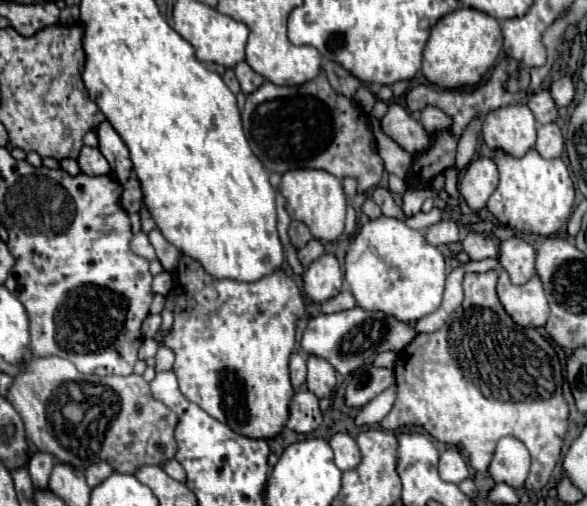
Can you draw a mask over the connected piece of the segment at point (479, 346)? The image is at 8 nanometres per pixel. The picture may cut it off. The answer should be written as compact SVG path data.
M495 270L483 274L465 274L465 300L447 318L445 326L433 334L417 334L415 340L397 354L393 368L397 400L391 412L381 420L381 426L385 430L421 426L435 440L457 446L463 458L469 458L469 464L481 472L489 468L497 442L505 436L513 436L521 440L531 452L531 474L527 480L527 490L541 490L549 482L551 472L559 462L563 436L567 432L569 408L561 390L561 364L553 346L535 328L517 326L511 316L507 316L499 304L495 284Z

